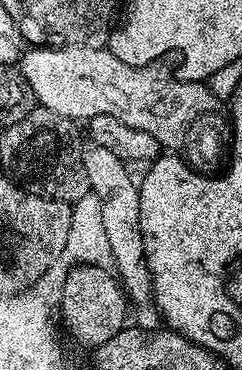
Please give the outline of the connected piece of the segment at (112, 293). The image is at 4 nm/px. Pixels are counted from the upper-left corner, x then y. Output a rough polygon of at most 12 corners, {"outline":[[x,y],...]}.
{"outline":[[73,266],[58,312],[95,348],[126,324],[126,296],[111,271]]}

